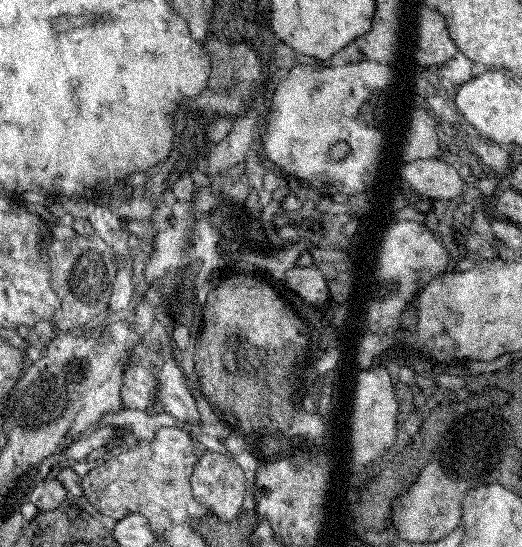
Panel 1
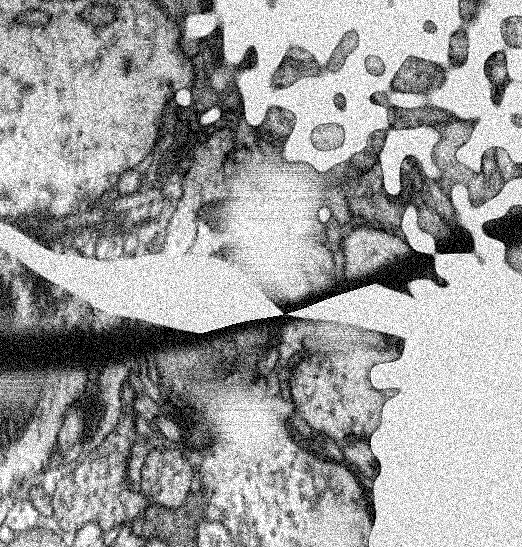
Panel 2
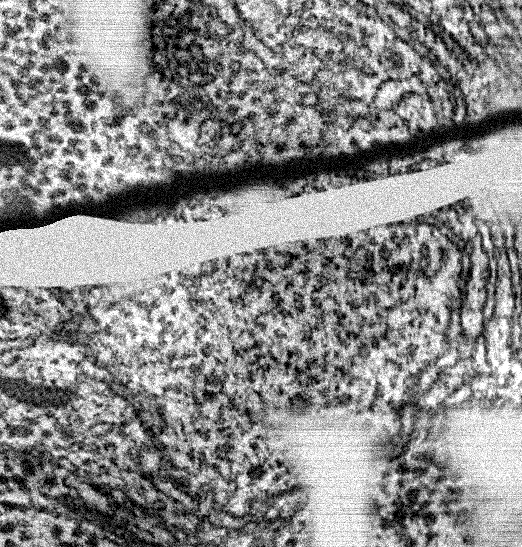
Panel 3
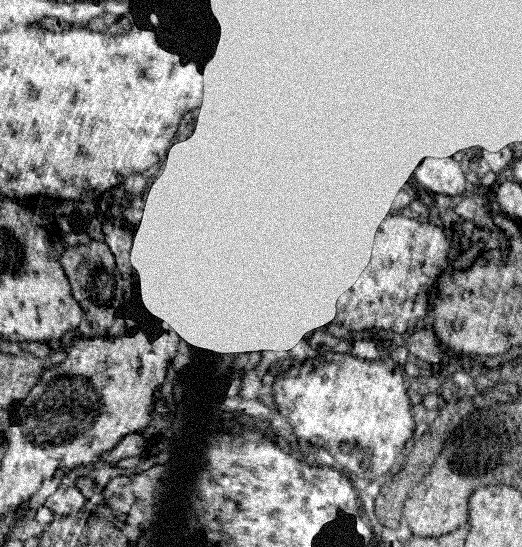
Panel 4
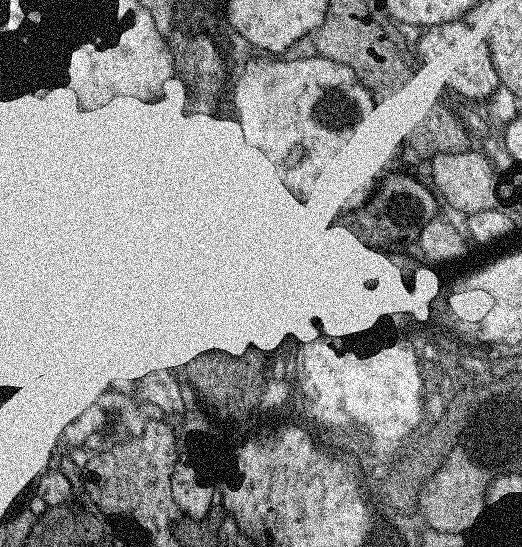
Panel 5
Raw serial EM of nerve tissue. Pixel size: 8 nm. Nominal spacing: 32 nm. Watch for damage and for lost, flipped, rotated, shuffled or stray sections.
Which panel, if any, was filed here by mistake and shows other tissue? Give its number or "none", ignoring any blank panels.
3

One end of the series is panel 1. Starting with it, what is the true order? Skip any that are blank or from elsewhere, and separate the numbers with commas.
1, 5, 4, 2

